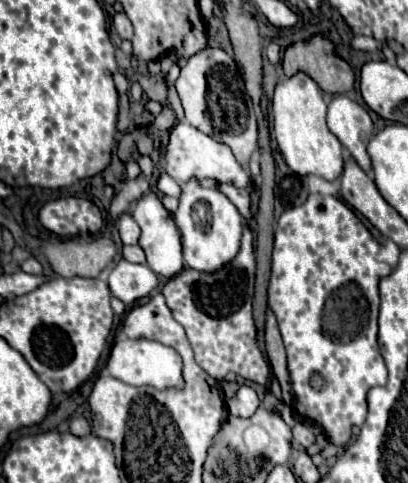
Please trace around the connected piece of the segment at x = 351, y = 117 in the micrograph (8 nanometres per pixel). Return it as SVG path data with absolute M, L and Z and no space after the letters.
M333 94L327 106L327 126L357 160L357 164L369 172L371 160L367 154L367 144L373 134L373 122L367 110L353 102L347 94Z

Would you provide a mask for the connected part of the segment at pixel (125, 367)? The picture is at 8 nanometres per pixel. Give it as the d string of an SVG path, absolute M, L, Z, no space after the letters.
M117 340L115 346L111 348L111 356L107 360L107 372L131 386L155 386L159 390L163 388L181 388L183 386L183 364L181 364L181 356L171 348L165 346L161 342L155 340Z

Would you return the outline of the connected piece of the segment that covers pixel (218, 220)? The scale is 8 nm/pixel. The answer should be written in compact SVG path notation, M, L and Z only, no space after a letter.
M189 180L181 184L181 188L183 194L179 198L179 208L173 216L181 232L185 266L199 272L217 272L219 268L223 268L223 264L229 264L239 252L243 230L239 210L229 202L225 194L215 188L203 188L197 180Z

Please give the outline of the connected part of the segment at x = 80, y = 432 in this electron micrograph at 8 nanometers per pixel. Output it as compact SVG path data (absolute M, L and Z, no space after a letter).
M73 418L69 424L69 430L75 432L75 436L87 436L91 432L91 426L85 418Z

